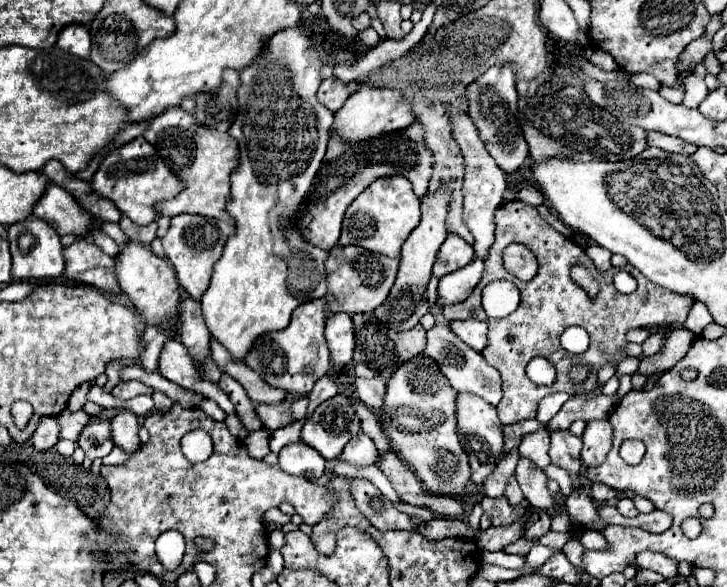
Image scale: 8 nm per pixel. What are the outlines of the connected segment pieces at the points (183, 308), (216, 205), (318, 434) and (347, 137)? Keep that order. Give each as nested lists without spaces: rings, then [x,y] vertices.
[[[182,300],[180,302],[180,342],[188,348],[198,370],[202,370],[204,360],[210,358],[210,330],[204,324],[200,302]]]
[[[180,106],[168,108],[162,116],[156,116],[150,126],[142,134],[162,156],[162,160],[170,166],[170,170],[186,180],[186,190],[174,196],[168,202],[160,202],[162,216],[176,214],[200,214],[208,218],[226,220],[226,202],[230,198],[230,174],[238,168],[238,142],[230,134],[220,134],[212,128],[204,128],[196,122],[196,118],[184,112]]]
[[[338,394],[320,404],[302,428],[302,440],[318,450],[326,460],[338,458],[352,436],[362,432],[360,418],[352,408],[350,396]]]
[[[360,86],[356,94],[352,94],[346,104],[334,114],[334,124],[330,134],[340,136],[346,144],[360,144],[364,140],[372,140],[376,136],[384,136],[388,132],[404,130],[408,124],[414,122],[414,116],[410,112],[408,100],[396,90],[382,90],[382,88],[370,88],[370,86]]]

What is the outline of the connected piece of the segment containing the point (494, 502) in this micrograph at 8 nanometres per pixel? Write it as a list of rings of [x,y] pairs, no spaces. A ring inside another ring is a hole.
[[[486,496],[482,500],[482,508],[492,518],[492,526],[502,526],[502,524],[508,524],[506,520],[518,520],[520,516],[524,516],[526,508],[528,508],[528,500],[522,500],[522,504],[512,508],[508,504],[506,496],[502,496],[502,498],[488,498]]]

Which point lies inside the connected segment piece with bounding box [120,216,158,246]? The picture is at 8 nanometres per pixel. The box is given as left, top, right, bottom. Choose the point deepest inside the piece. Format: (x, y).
(144, 234)

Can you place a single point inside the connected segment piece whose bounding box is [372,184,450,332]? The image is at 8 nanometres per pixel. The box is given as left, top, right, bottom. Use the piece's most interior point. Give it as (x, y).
(406, 304)

